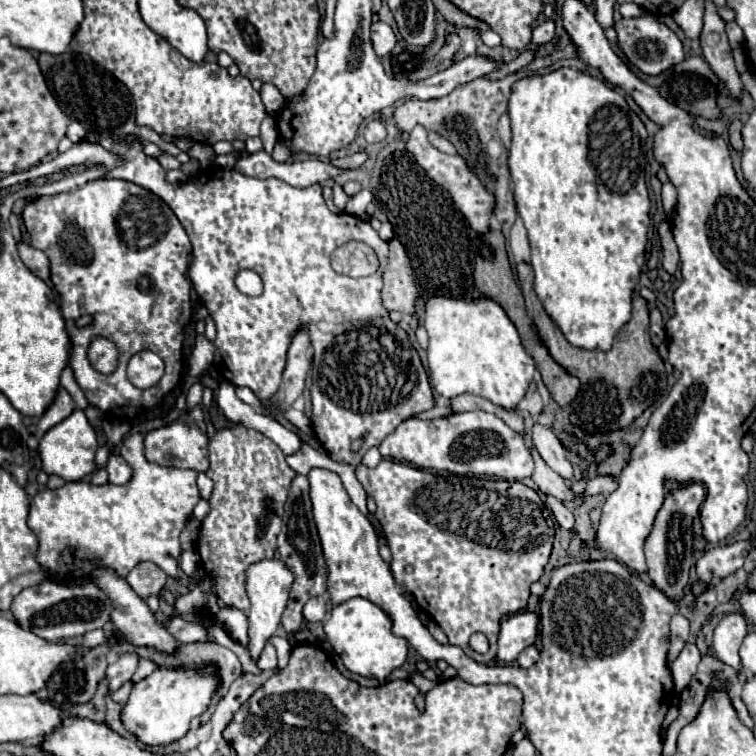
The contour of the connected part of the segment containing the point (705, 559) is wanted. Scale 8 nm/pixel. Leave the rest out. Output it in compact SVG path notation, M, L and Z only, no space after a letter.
M735 542L727 546L715 546L707 550L697 562L697 576L709 586L715 586L721 578L737 572L745 556L749 554L749 542Z

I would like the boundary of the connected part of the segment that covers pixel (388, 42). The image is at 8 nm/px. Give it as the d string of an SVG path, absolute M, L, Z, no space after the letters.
M375 22L375 30L373 30L371 40L373 40L375 54L377 54L379 58L381 58L381 56L387 56L387 54L393 50L395 42L397 42L391 26L385 24L385 22Z

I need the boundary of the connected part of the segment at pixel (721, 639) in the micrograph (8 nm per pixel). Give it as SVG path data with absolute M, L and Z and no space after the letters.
M725 614L717 628L713 630L713 654L733 666L735 670L741 670L741 658L739 658L739 646L743 638L747 636L747 620L743 614Z

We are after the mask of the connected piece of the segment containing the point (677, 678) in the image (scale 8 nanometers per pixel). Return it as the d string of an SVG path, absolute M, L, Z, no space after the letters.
M687 644L687 646L683 648L683 652L677 656L677 660L669 664L669 670L671 670L671 676L673 676L673 684L675 684L675 692L677 692L677 694L679 694L679 692L689 684L689 680L693 678L699 660L701 660L701 654L699 654L697 646L695 646L695 644Z

